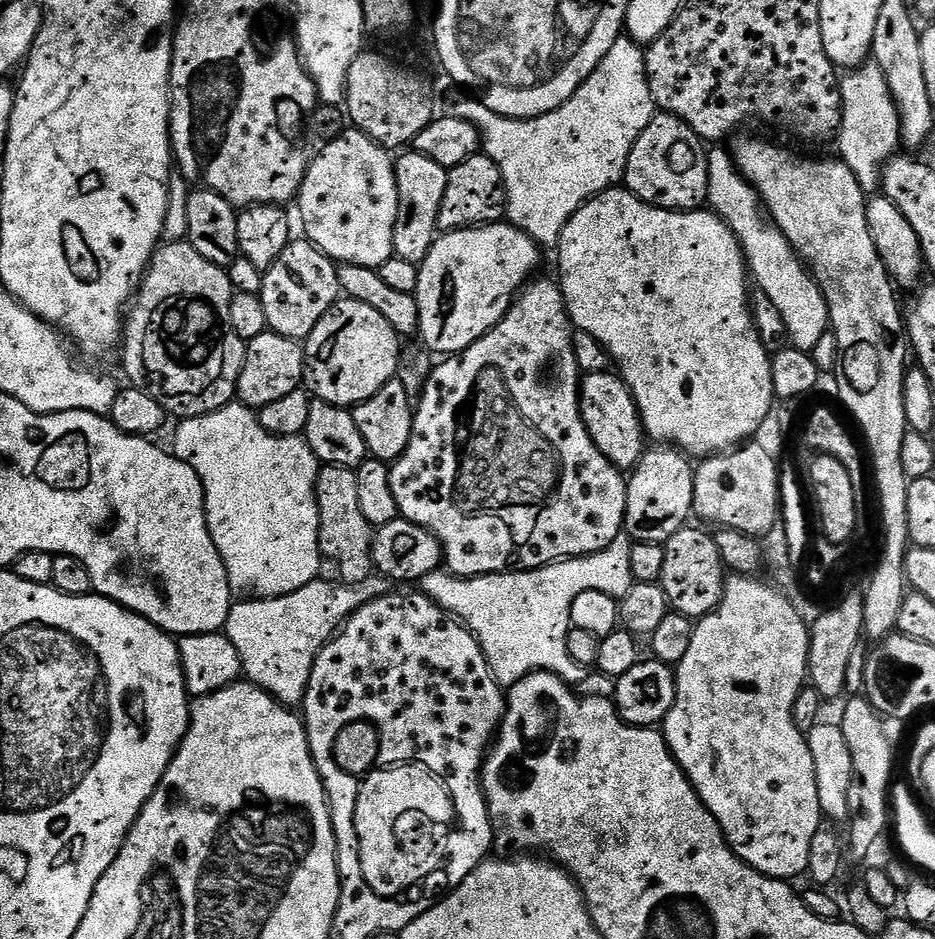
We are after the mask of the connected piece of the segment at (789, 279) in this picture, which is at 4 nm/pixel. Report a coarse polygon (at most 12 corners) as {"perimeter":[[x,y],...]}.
{"perimeter":[[724,146],[707,207],[740,239],[751,279],[811,353],[826,298]]}

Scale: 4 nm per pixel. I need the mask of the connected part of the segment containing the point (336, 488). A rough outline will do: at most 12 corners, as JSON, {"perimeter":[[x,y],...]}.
{"perimeter":[[321,467],[320,551],[343,583],[374,572],[355,471]]}

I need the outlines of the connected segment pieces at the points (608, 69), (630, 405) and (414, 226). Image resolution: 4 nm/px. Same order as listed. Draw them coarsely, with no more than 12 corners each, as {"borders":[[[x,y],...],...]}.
{"borders":[[[622,34],[579,90],[536,120],[483,99],[507,223],[559,245],[615,188],[658,114],[646,52]],[[611,371],[580,382],[582,422],[621,470],[644,457],[632,391]],[[395,161],[395,255],[419,266],[438,235],[449,169]]]}

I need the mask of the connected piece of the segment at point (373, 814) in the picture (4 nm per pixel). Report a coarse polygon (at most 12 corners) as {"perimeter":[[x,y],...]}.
{"perimeter":[[422,764],[363,777],[366,882],[400,898],[445,863],[456,807]]}

